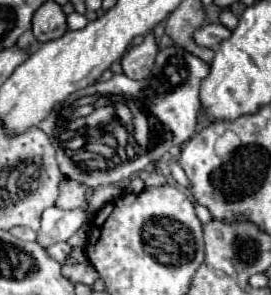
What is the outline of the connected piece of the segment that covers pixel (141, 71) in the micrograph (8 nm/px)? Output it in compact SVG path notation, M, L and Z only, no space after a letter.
M153 33L145 35L145 41L137 47L129 47L129 51L121 59L123 73L131 79L145 79L155 63L157 55L157 43L153 39Z

